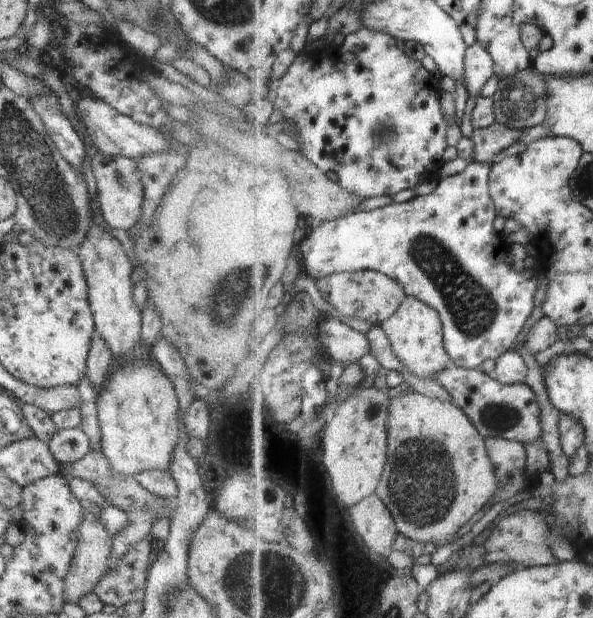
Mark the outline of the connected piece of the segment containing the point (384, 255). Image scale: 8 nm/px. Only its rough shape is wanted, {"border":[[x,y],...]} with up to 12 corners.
{"border":[[492,162],[309,226],[302,275],[382,272],[441,313],[454,365],[515,347]]}

